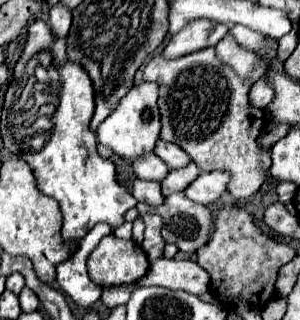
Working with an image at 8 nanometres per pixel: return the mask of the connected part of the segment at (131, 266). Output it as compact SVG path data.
M105 235L87 259L91 281L101 287L135 283L147 271L147 255L133 241Z

